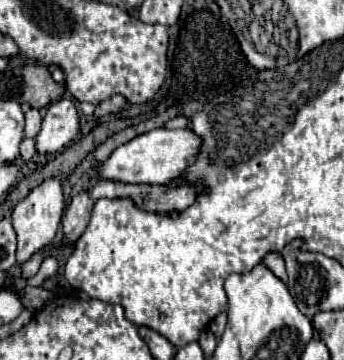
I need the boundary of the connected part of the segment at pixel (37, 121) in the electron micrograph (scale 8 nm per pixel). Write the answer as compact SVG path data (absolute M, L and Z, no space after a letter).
M26 110L26 138L36 138L40 132L42 116L38 110Z

